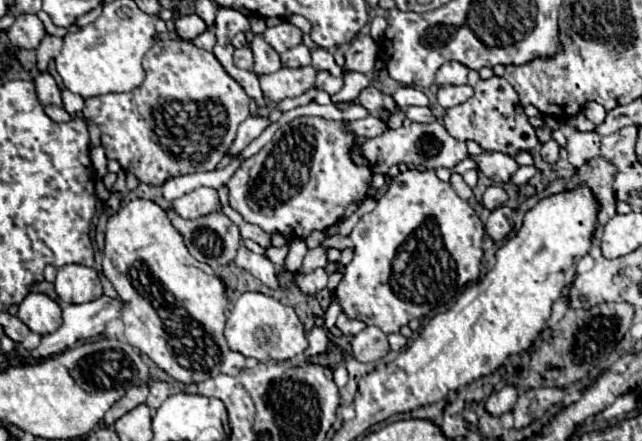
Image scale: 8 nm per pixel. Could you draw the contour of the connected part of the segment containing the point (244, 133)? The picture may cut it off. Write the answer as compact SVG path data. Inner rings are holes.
M250 116L250 118L246 118L246 120L238 126L238 134L236 134L236 138L234 138L234 142L232 142L228 154L230 154L230 156L236 156L238 152L242 152L254 138L258 138L258 136L264 132L264 128L266 128L268 124L270 124L268 118L260 118L260 116Z

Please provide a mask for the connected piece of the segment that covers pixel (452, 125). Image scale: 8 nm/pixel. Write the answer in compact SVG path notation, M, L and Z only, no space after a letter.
M498 76L480 80L470 100L446 110L444 126L452 138L460 142L474 140L486 152L502 152L508 156L516 156L522 150L532 150L534 146L538 146L536 130L528 122L524 108L518 102L516 90L506 82L506 78L498 78Z

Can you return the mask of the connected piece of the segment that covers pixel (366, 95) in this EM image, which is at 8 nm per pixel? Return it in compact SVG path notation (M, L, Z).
M368 86L362 90L358 104L362 104L370 114L378 114L384 108L384 94L376 86Z

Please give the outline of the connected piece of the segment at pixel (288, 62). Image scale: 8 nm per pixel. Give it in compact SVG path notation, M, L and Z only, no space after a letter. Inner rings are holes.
M304 44L286 50L284 54L280 54L280 58L282 58L284 68L302 68L302 66L308 66L312 62L310 50Z

